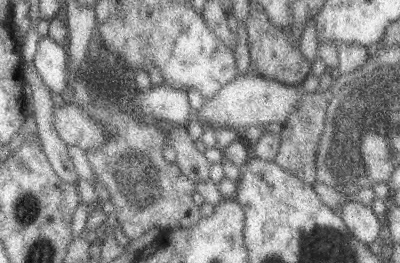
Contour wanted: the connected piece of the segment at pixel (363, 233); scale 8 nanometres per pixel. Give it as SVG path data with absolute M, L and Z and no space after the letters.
M347 199L341 206L340 218L357 243L369 245L381 235L383 222L377 219L367 204Z

